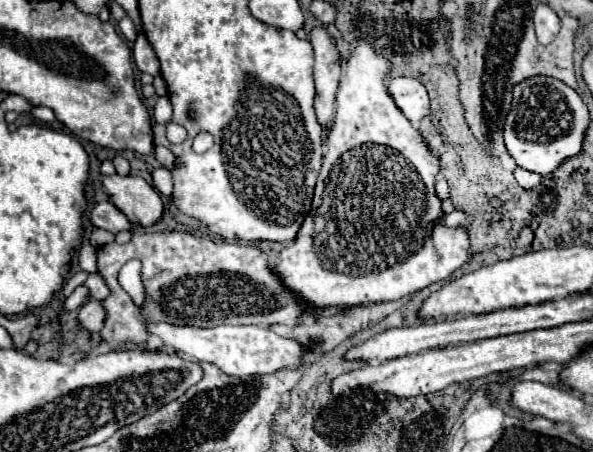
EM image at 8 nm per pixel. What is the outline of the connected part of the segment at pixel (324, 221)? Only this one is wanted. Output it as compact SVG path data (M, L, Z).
M379 32L357 36L353 52L343 66L335 118L315 186L313 210L307 214L295 242L281 250L279 264L275 266L283 284L309 304L303 318L333 306L367 306L399 300L449 278L471 260L467 230L463 226L447 228L443 224L443 200L435 192L435 178L441 168L439 158L431 152L421 132L399 112L399 106L387 92L385 80L391 72L391 62L377 50L379 38Z

